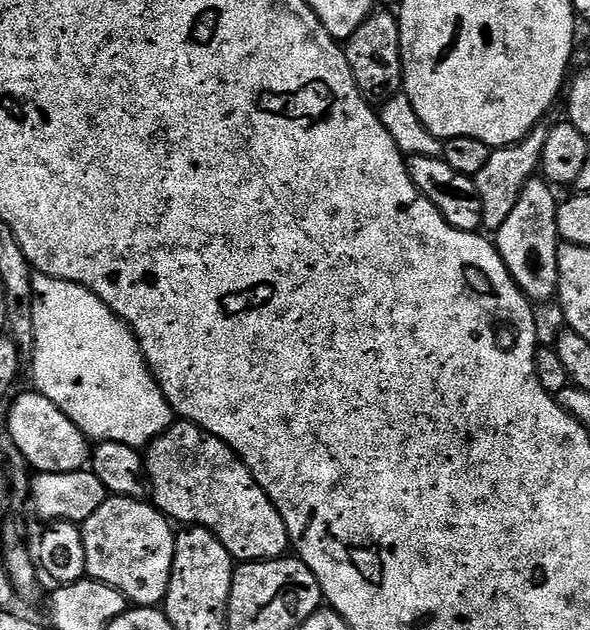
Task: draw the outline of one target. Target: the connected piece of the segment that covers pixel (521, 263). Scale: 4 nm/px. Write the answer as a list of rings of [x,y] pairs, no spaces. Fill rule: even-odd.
[[[544,177],[530,178],[529,183],[525,185],[524,192],[519,196],[519,204],[515,204],[511,216],[507,216],[507,224],[503,224],[503,228],[499,228],[495,232],[495,245],[503,264],[507,264],[515,284],[533,304],[552,303],[557,297],[557,285],[559,284],[559,260],[557,257],[562,243],[559,241],[557,233],[559,198],[556,198],[553,193],[555,193],[554,187]]]

